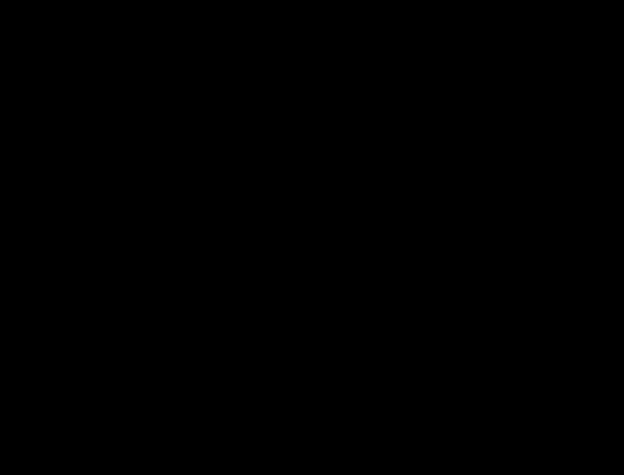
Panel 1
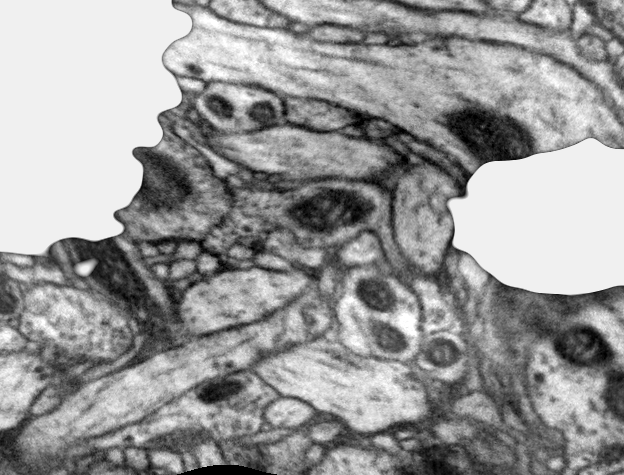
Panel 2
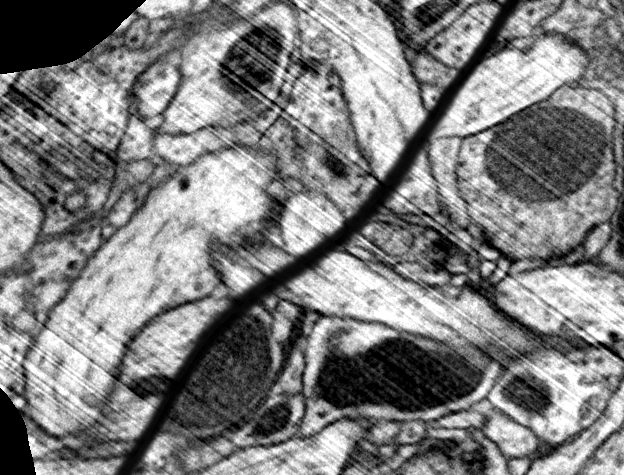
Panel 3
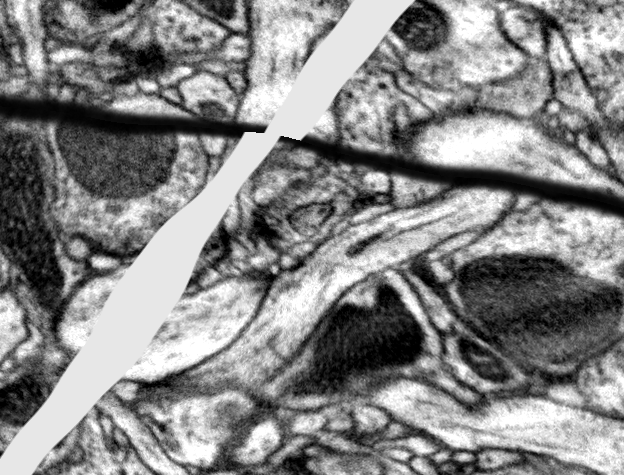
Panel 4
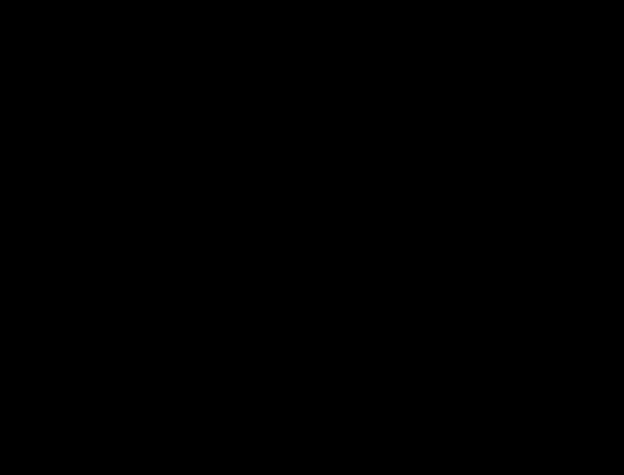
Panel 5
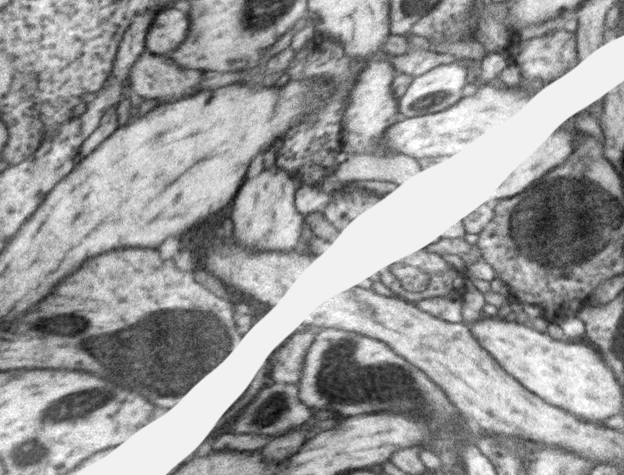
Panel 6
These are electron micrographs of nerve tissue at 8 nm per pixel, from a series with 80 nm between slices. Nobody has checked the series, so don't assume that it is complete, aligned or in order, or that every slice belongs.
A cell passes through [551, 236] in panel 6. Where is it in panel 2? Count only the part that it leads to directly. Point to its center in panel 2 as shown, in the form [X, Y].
[156, 181]

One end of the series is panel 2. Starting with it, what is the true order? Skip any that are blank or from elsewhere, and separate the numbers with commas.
2, 6, 4, 3

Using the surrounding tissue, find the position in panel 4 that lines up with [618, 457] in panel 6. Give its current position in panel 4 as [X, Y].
[129, 414]

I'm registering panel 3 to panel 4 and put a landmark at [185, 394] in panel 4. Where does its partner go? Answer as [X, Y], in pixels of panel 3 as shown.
[563, 365]

